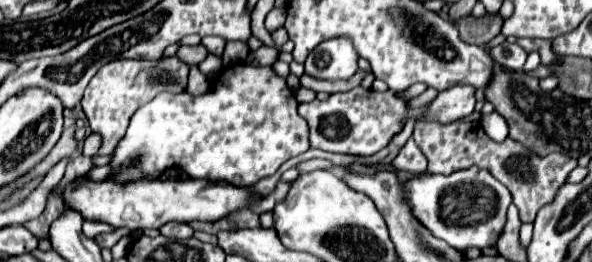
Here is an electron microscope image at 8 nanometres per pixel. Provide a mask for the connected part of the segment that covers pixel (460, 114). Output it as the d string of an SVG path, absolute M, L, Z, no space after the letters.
M452 86L438 94L438 98L428 106L426 116L420 120L432 120L440 124L452 124L474 112L474 86Z

